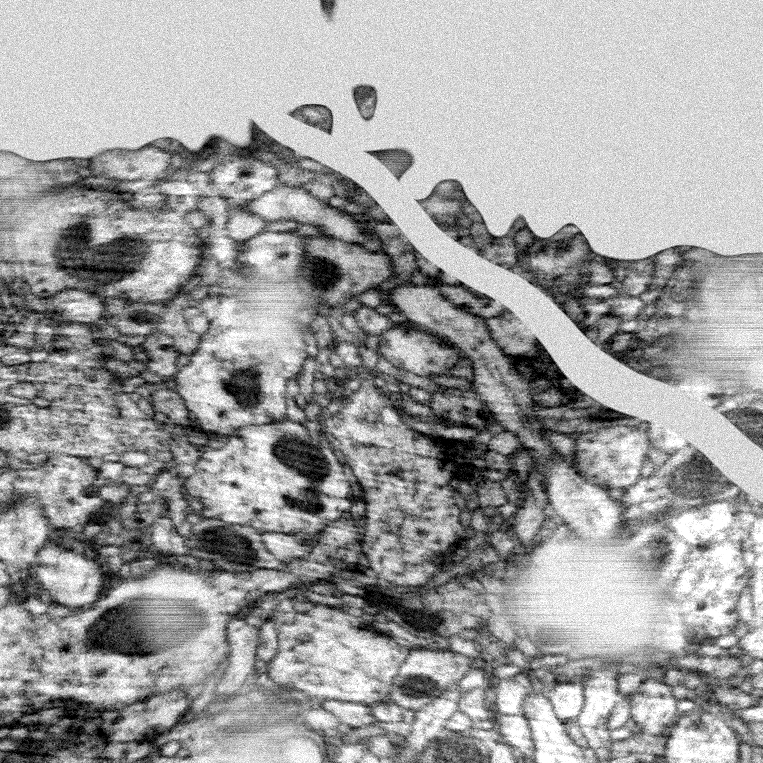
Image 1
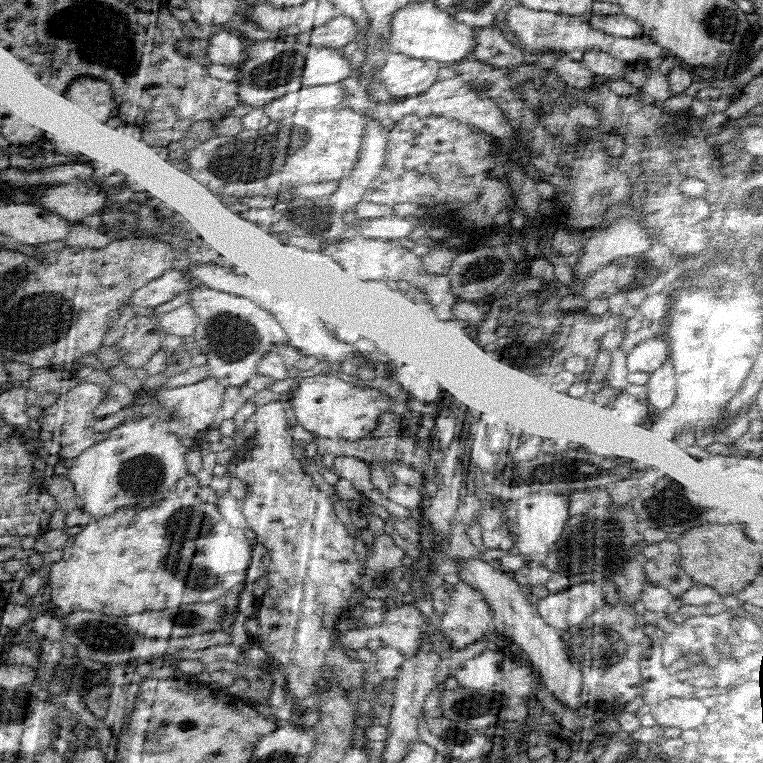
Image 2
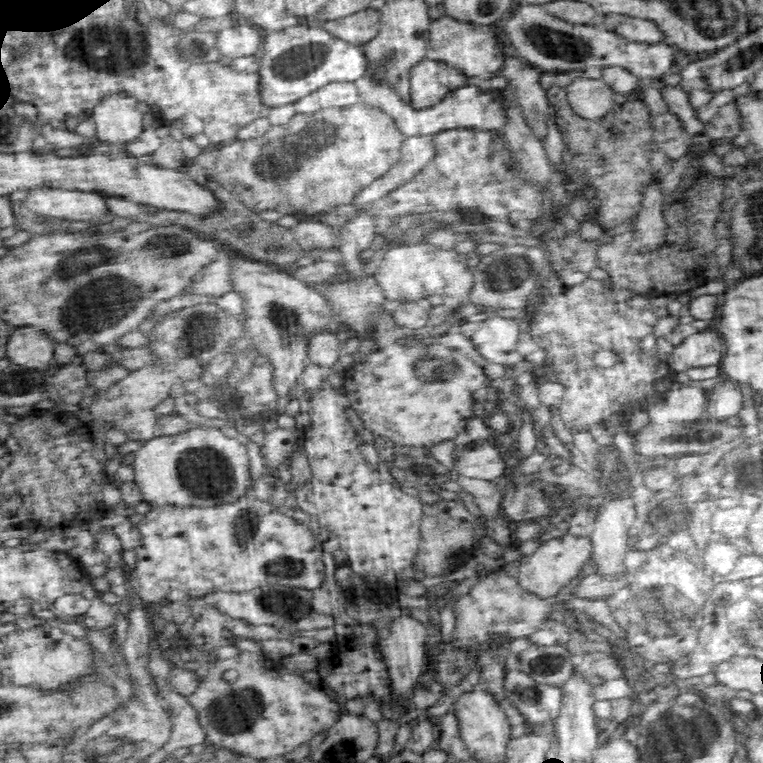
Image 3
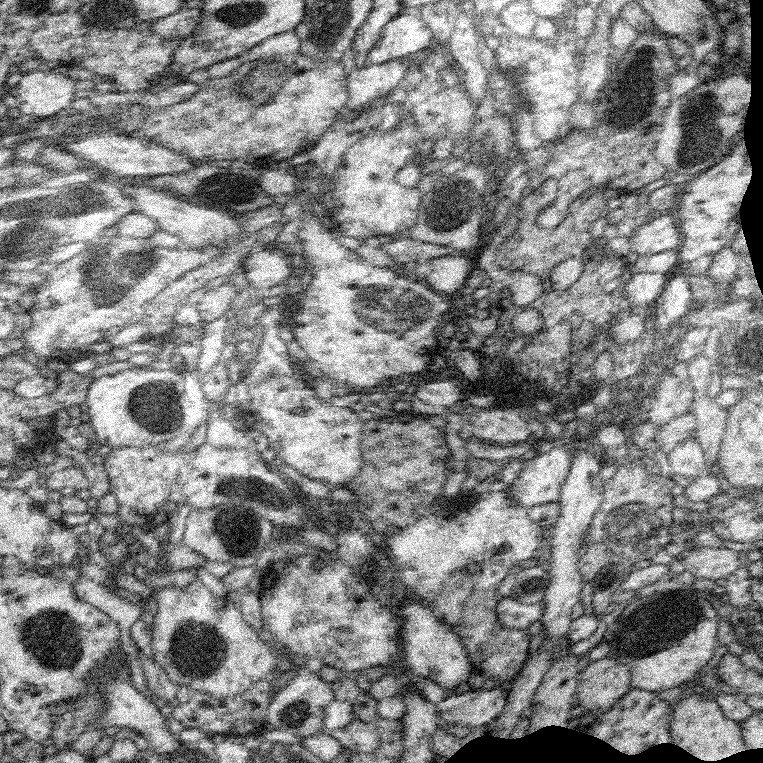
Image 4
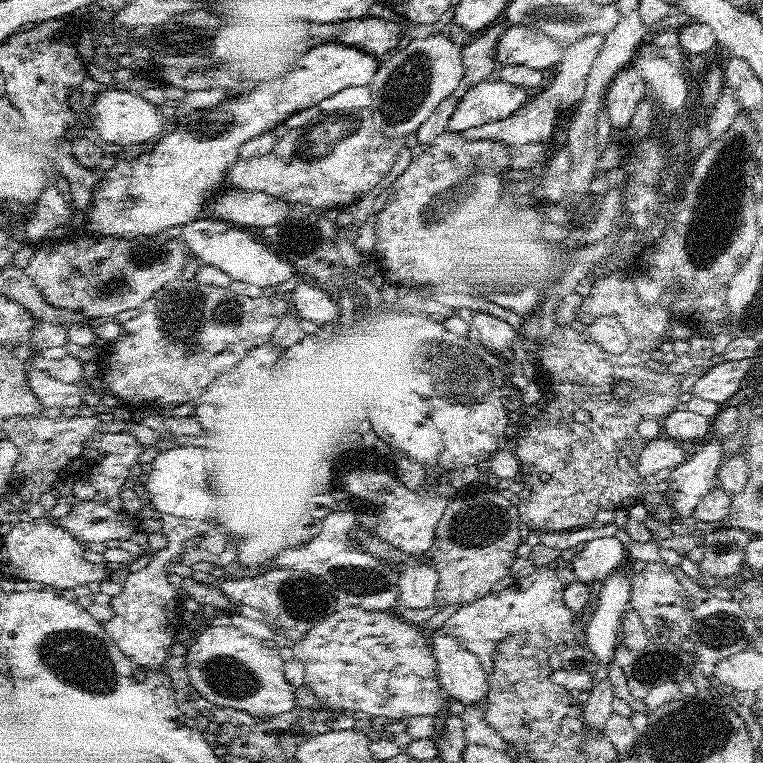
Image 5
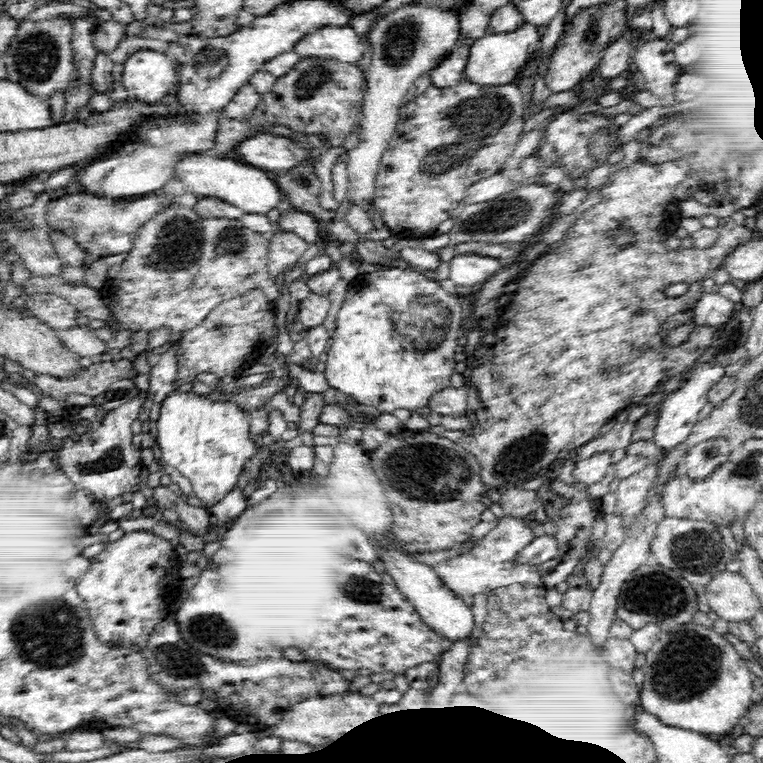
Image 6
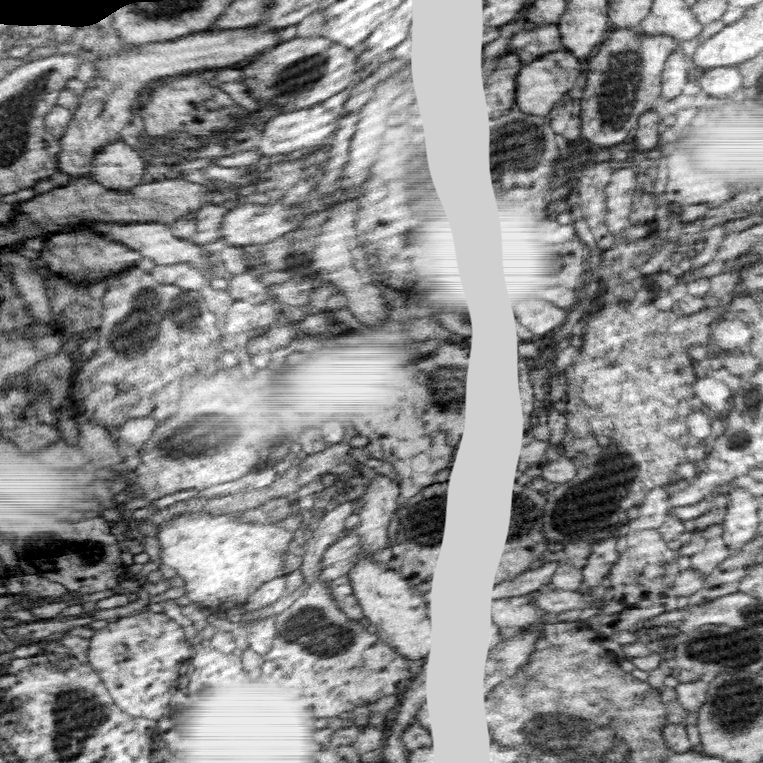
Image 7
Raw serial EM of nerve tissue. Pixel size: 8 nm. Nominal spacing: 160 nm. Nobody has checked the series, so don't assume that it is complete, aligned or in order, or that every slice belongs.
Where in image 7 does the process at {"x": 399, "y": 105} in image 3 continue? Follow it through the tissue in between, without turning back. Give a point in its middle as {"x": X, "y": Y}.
{"x": 538, "y": 87}

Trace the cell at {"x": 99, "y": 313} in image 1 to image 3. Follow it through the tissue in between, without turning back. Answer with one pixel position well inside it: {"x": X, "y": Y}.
{"x": 27, "y": 347}

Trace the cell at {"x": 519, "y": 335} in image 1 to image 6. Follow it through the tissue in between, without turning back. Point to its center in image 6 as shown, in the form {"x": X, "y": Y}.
{"x": 464, "y": 269}

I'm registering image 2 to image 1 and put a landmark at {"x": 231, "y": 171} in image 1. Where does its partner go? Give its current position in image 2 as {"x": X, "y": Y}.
{"x": 139, "y": 244}

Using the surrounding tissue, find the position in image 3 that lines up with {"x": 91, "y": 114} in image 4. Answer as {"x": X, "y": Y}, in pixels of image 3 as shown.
{"x": 168, "y": 158}

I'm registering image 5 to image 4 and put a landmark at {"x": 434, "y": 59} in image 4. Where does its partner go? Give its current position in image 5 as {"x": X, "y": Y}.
{"x": 516, "y": 129}

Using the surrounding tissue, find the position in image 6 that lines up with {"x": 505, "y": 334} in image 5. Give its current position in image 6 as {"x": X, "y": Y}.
{"x": 482, "y": 272}

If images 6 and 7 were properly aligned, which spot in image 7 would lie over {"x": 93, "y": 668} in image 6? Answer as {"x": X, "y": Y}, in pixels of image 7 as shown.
{"x": 129, "y": 726}

